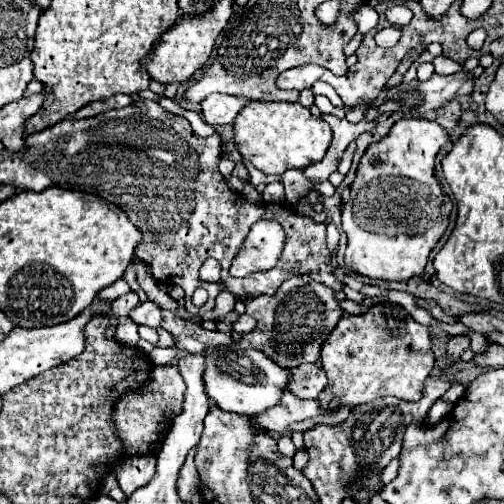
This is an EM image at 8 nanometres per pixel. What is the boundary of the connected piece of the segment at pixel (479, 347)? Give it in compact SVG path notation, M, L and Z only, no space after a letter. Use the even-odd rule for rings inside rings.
M469 331L466 336L470 338L470 348L474 353L482 353L487 347L487 341L483 334Z

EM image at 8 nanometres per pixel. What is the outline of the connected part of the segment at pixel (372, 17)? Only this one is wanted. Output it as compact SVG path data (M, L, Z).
M370 5L358 7L356 13L352 13L352 17L358 23L358 31L360 33L368 33L370 29L374 29L378 25L378 13Z

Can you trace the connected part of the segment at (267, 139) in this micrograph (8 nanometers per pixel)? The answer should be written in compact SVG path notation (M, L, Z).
M254 101L244 107L234 123L234 143L244 159L266 175L282 175L288 169L306 169L328 151L332 129L322 117L314 117L300 103Z

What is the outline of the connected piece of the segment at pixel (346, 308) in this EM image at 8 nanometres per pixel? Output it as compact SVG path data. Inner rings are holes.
M344 299L344 301L340 301L340 309L348 315L362 315L362 313L366 313L368 311L368 307L364 307L364 305L358 305L358 303L354 303L354 301L348 301L348 299Z

